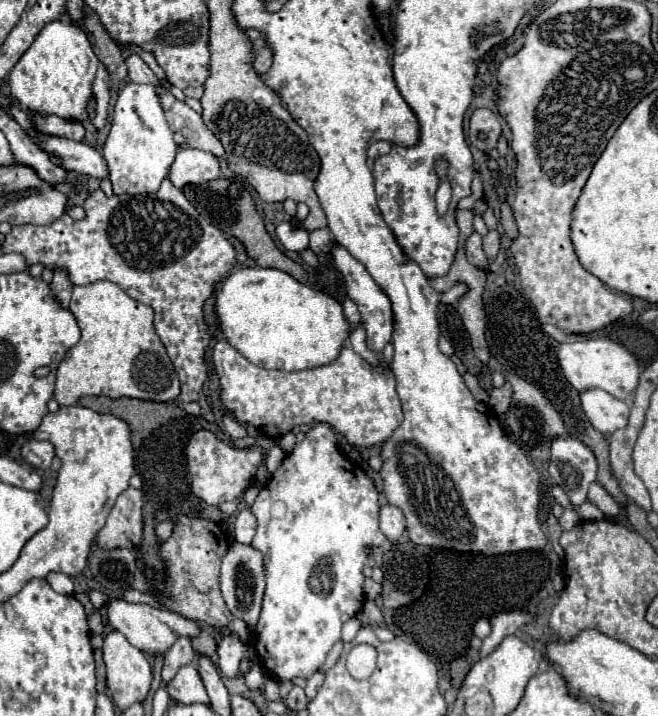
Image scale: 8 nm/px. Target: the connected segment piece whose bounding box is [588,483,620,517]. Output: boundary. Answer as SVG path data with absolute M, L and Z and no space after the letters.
M592 483L592 485L590 485L588 501L594 503L594 505L596 505L600 511L604 511L604 515L608 515L608 517L620 515L620 505L606 493L604 487L600 487L600 483Z

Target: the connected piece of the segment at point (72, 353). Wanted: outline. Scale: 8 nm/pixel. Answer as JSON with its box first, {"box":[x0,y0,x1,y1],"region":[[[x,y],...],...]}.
{"box":[54,281,180,405],"region":[[[96,281],[74,287],[68,307],[82,331],[80,343],[72,347],[56,371],[54,399],[74,405],[84,395],[136,397],[148,401],[174,401],[180,393],[178,375],[156,335],[154,309],[136,303],[112,281]]]}

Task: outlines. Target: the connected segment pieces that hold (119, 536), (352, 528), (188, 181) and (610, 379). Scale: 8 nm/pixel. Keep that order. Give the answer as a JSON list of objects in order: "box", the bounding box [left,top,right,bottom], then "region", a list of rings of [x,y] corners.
[{"box":[96,487,142,551],"region":[[[128,487],[124,493],[120,493],[106,519],[106,525],[100,529],[96,537],[96,543],[102,549],[128,547],[130,551],[134,551],[142,539],[142,507],[142,489]]]},{"box":[252,423,392,681],"region":[[[318,423],[316,427],[312,427],[306,433],[304,441],[300,441],[300,443],[294,445],[294,449],[282,461],[282,465],[274,471],[270,483],[256,497],[256,501],[252,505],[252,513],[258,519],[258,529],[256,529],[252,547],[260,549],[264,553],[266,591],[264,591],[264,601],[262,601],[262,613],[260,613],[260,619],[258,619],[258,625],[256,625],[256,643],[254,643],[254,647],[256,647],[258,659],[264,663],[264,667],[274,677],[278,677],[280,681],[288,681],[288,679],[296,679],[296,677],[308,679],[312,673],[316,673],[320,669],[320,665],[324,663],[324,659],[326,659],[328,651],[332,649],[332,645],[340,639],[342,625],[348,619],[352,619],[362,609],[362,605],[364,605],[364,591],[362,591],[364,575],[362,575],[362,569],[364,567],[378,567],[382,563],[382,555],[392,547],[392,543],[384,537],[384,533],[378,527],[378,511],[380,511],[378,491],[376,491],[372,479],[358,465],[352,463],[347,457],[340,455],[340,451],[338,451],[338,439],[336,439],[332,427],[326,425],[326,423]]]},{"box":[170,147,220,187],"region":[[[182,147],[176,155],[176,161],[170,167],[170,181],[176,187],[200,185],[220,177],[220,161],[210,151],[200,151],[192,147]]]},{"box":[558,339,640,399],"region":[[[588,339],[582,343],[562,343],[558,345],[558,361],[564,371],[564,377],[578,393],[588,391],[588,387],[600,387],[616,399],[628,399],[638,387],[638,379],[640,379],[638,361],[626,347],[622,347],[612,339]]]}]

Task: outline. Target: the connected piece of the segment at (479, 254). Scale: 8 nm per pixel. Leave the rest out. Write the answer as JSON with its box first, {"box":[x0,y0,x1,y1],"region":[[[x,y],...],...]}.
{"box":[466,233,488,269],"region":[[[472,233],[466,241],[466,257],[472,265],[480,267],[480,269],[486,269],[488,267],[488,261],[486,261],[486,255],[482,251],[482,235],[480,233]]]}

